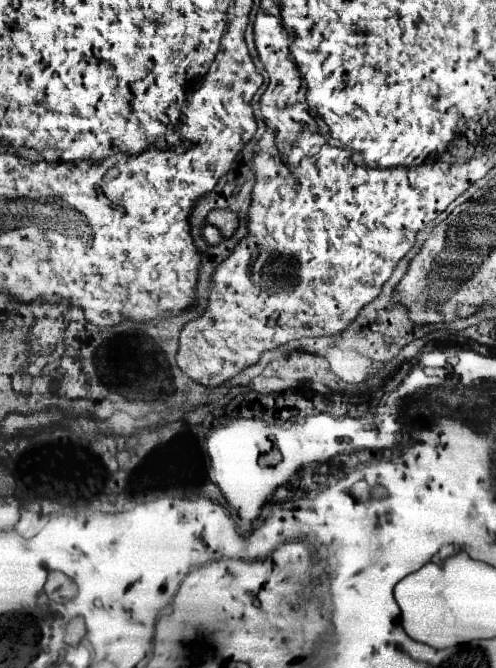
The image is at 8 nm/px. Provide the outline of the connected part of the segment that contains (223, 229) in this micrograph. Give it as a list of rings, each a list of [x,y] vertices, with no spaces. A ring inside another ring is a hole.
[[[212,210],[206,216],[206,222],[212,224],[214,228],[218,228],[224,238],[230,238],[238,228],[238,214],[230,212],[230,210]]]

